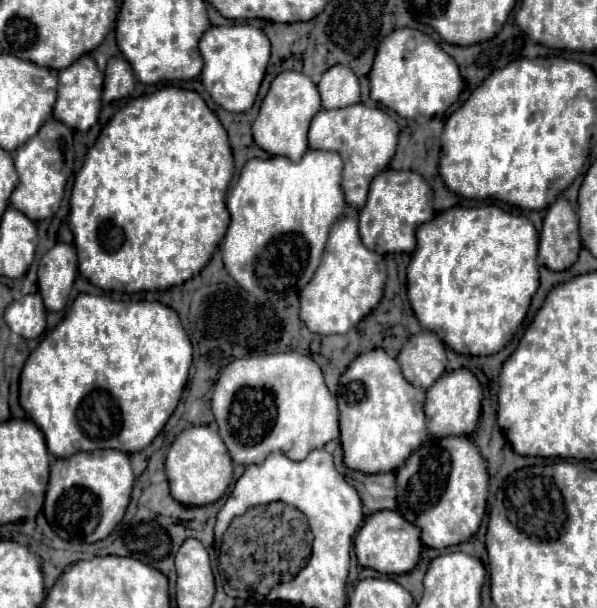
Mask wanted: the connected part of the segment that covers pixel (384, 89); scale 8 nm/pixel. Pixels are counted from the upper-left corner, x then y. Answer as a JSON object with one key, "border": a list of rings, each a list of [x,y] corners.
{"border":[[[410,27],[394,29],[384,37],[384,41],[376,49],[368,79],[370,97],[394,109],[400,117],[406,119],[446,113],[448,107],[458,101],[464,89],[464,81],[454,57],[450,57],[428,33]]]}

